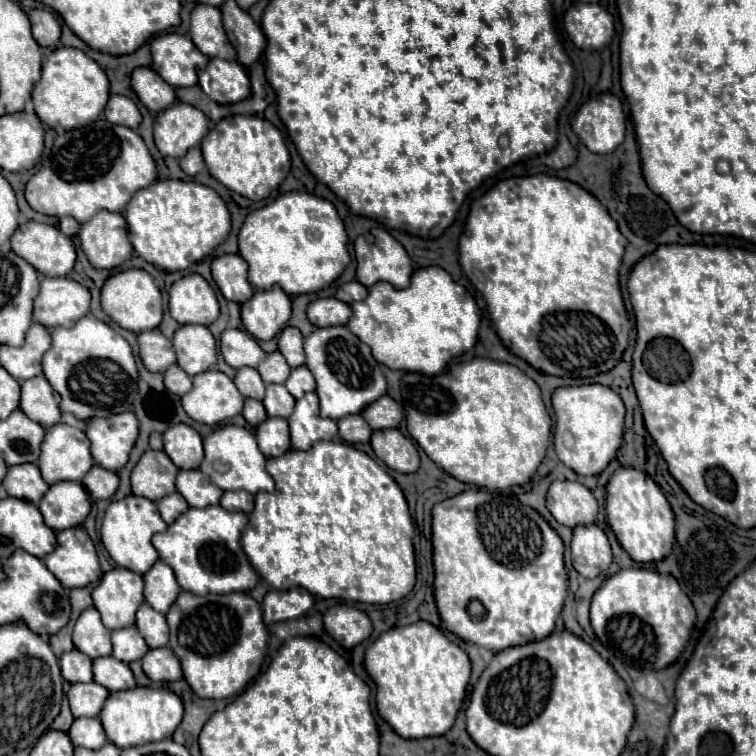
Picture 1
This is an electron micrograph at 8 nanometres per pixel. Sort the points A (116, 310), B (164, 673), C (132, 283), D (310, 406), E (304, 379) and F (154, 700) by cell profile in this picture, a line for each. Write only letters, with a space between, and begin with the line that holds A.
A C
B
D
E
F

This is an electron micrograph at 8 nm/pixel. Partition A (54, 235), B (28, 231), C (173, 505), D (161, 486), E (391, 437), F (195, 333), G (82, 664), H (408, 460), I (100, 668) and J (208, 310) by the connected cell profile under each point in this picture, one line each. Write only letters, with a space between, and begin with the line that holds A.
A B
C
D
E H
F
G
I
J

